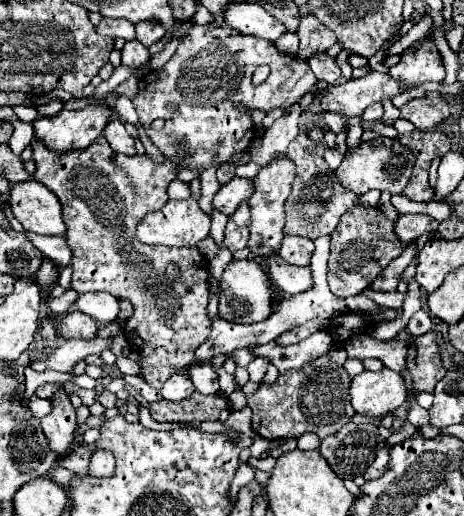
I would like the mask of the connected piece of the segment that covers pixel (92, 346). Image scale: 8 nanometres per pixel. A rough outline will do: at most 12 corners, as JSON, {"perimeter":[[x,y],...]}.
{"perimeter":[[97,337],[66,340],[46,360],[30,363],[34,370],[72,375],[88,354],[100,354],[111,340]]}

